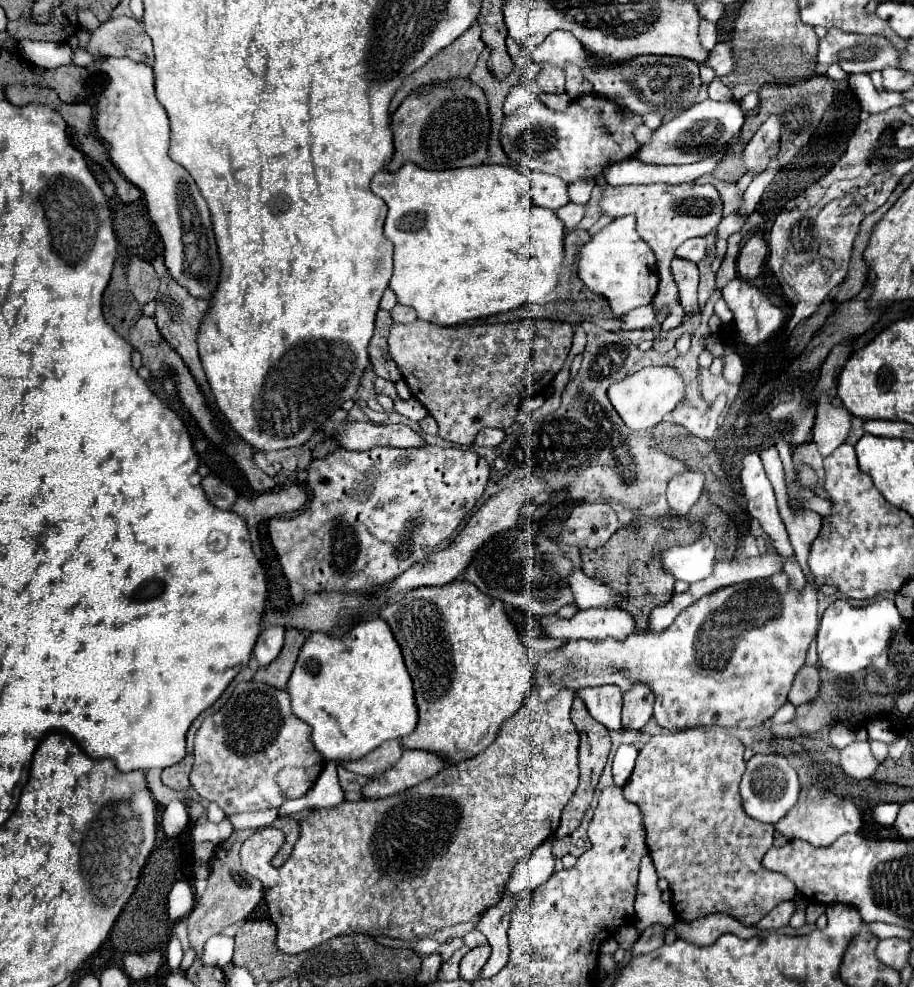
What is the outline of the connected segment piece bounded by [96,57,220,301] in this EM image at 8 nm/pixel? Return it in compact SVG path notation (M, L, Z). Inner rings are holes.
M106 57L102 71L108 73L110 83L96 105L98 135L110 145L110 157L120 173L144 191L148 213L162 237L164 259L172 277L180 279L192 295L210 301L220 273L210 213L190 173L168 155L170 123L154 93L154 71L146 63L116 57Z

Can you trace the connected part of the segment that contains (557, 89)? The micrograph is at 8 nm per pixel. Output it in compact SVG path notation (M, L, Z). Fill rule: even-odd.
M542 63L540 65L540 73L536 77L536 83L542 91L550 91L550 93L562 93L564 89L564 71L560 67L554 67L554 65L546 65Z

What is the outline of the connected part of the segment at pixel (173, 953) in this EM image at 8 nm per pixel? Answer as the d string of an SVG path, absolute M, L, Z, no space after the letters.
M172 935L170 945L168 945L168 949L166 949L166 963L168 963L168 967L170 967L172 971L176 971L176 969L180 967L182 953L184 953L184 951L182 951L182 945L180 945L178 937L176 937L176 935Z

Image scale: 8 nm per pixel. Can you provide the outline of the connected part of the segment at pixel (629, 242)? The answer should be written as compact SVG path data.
M634 217L614 219L602 231L592 235L592 239L580 251L578 275L590 291L608 299L616 315L626 315L632 309L650 305L658 289L656 257L644 239L636 233Z

